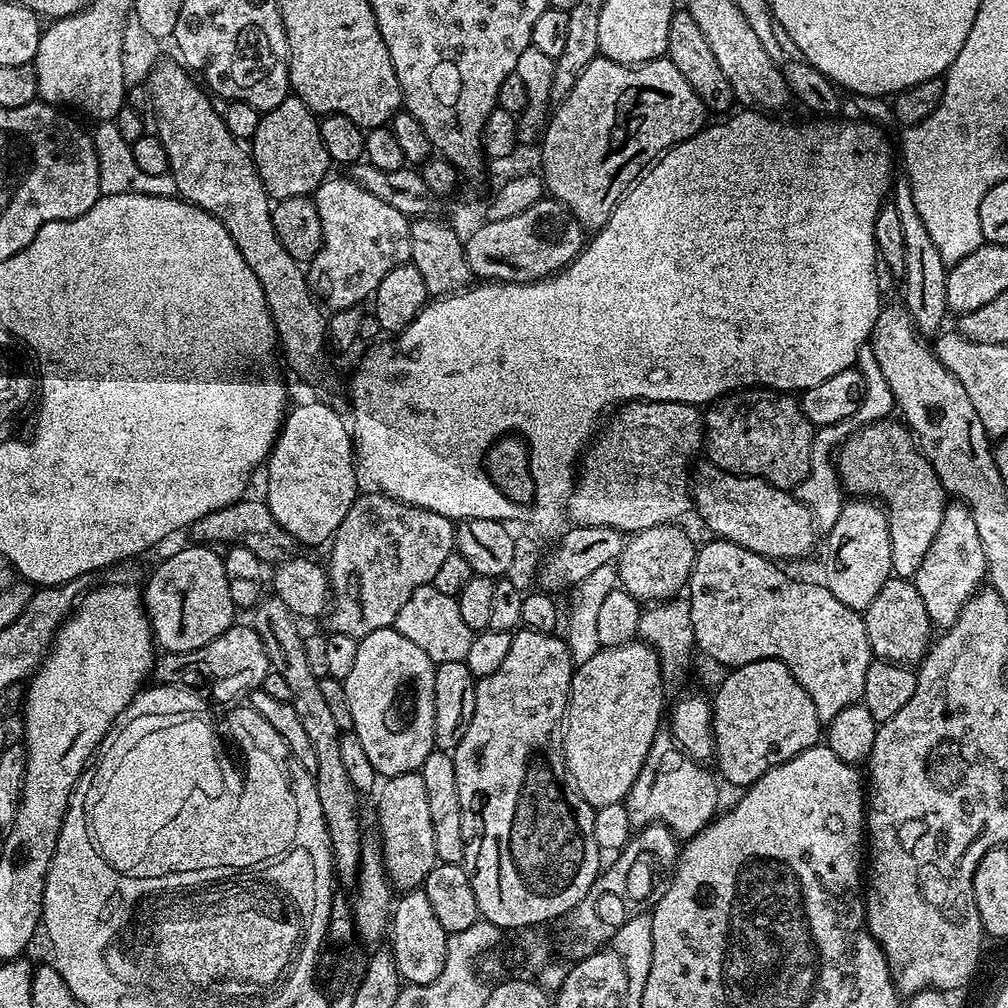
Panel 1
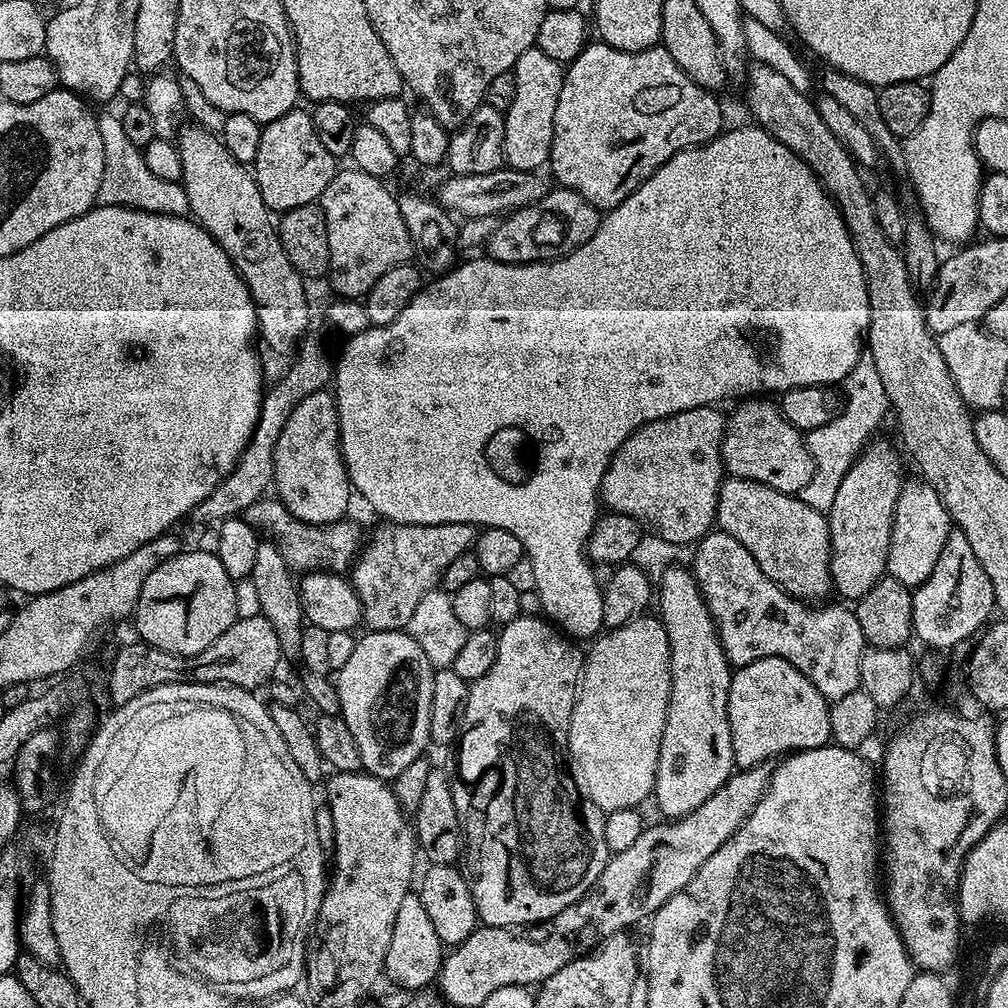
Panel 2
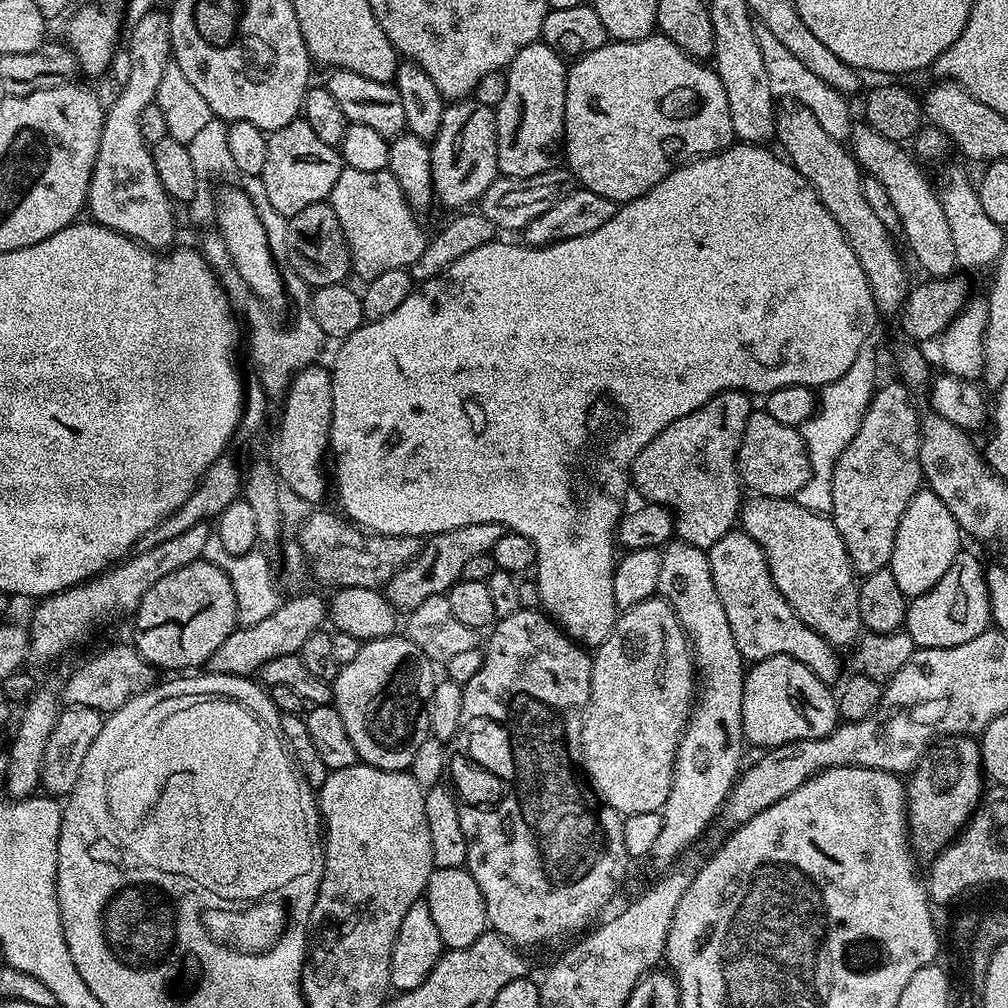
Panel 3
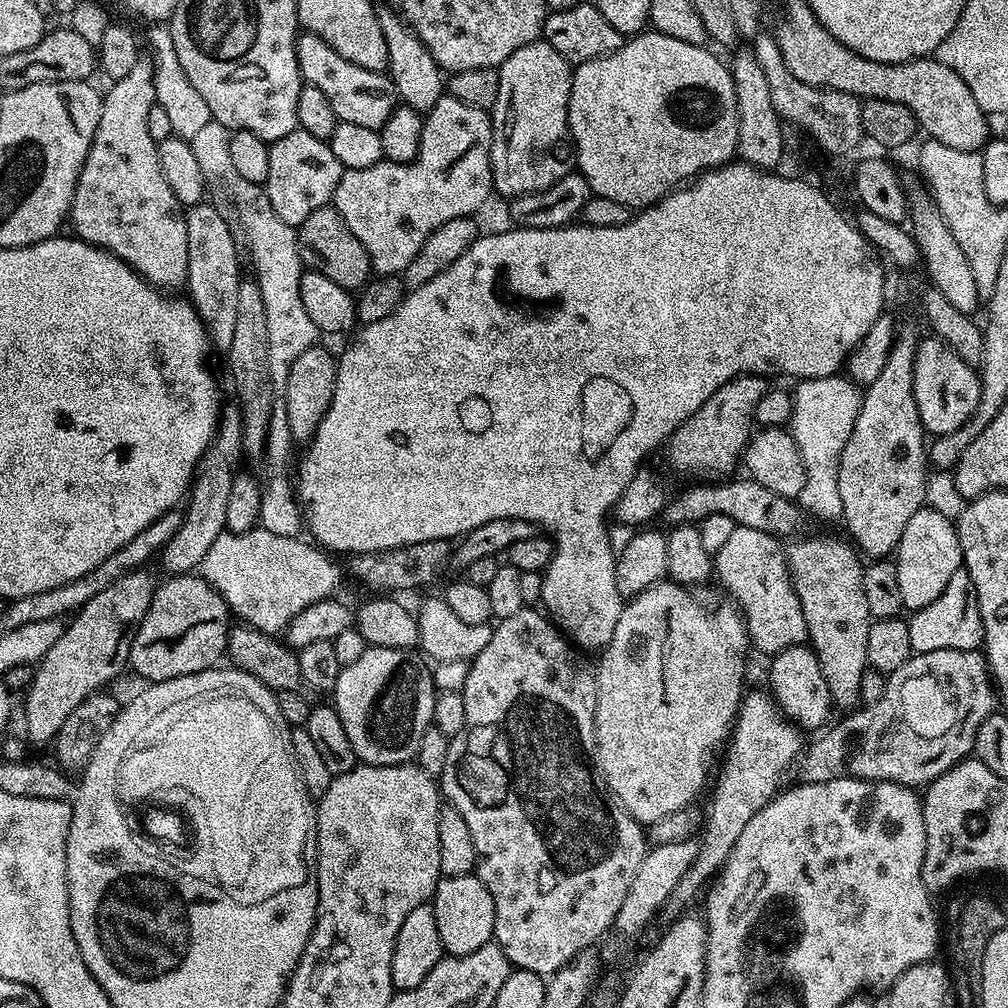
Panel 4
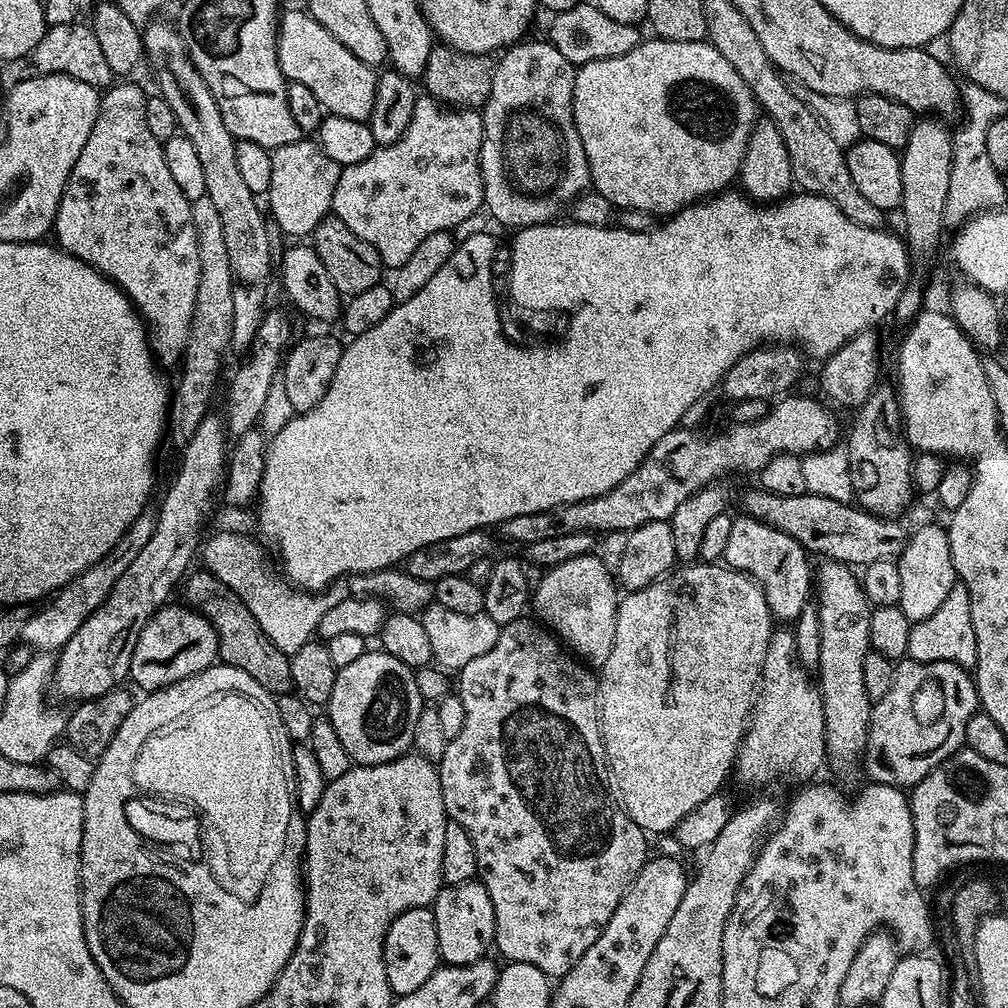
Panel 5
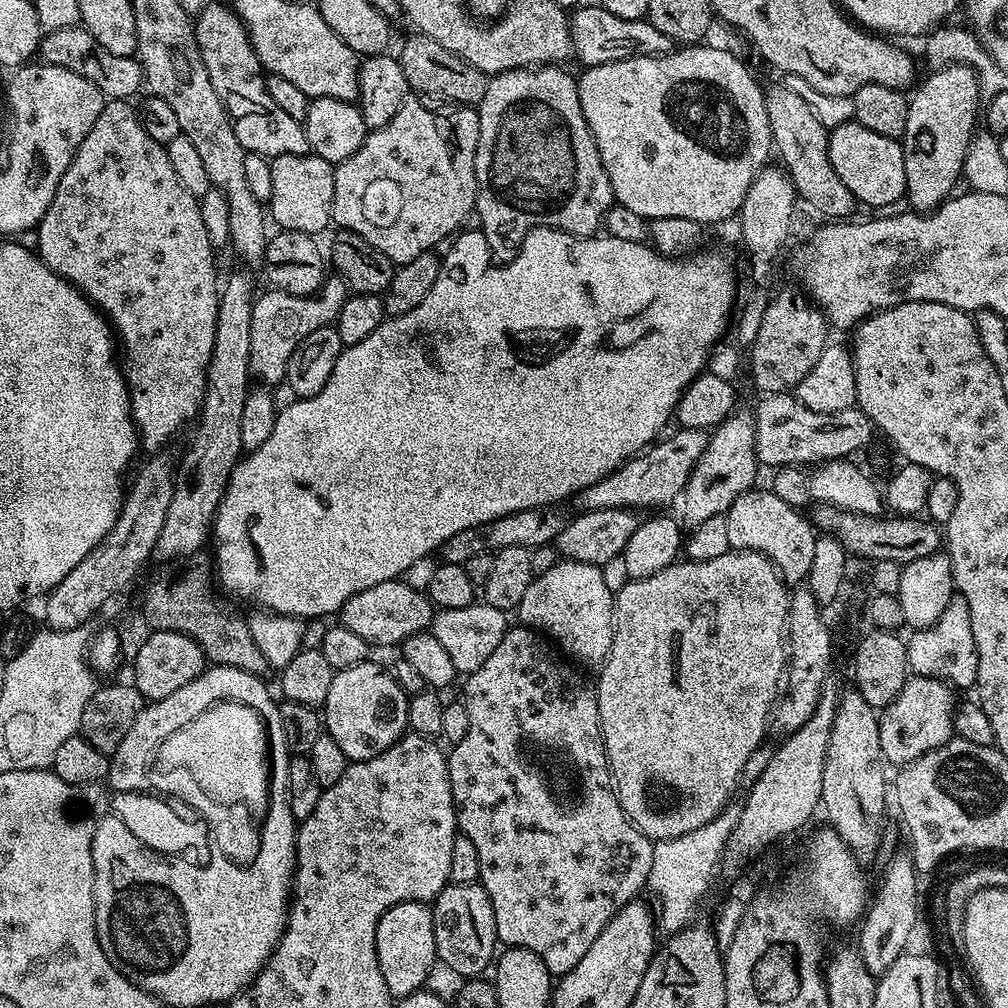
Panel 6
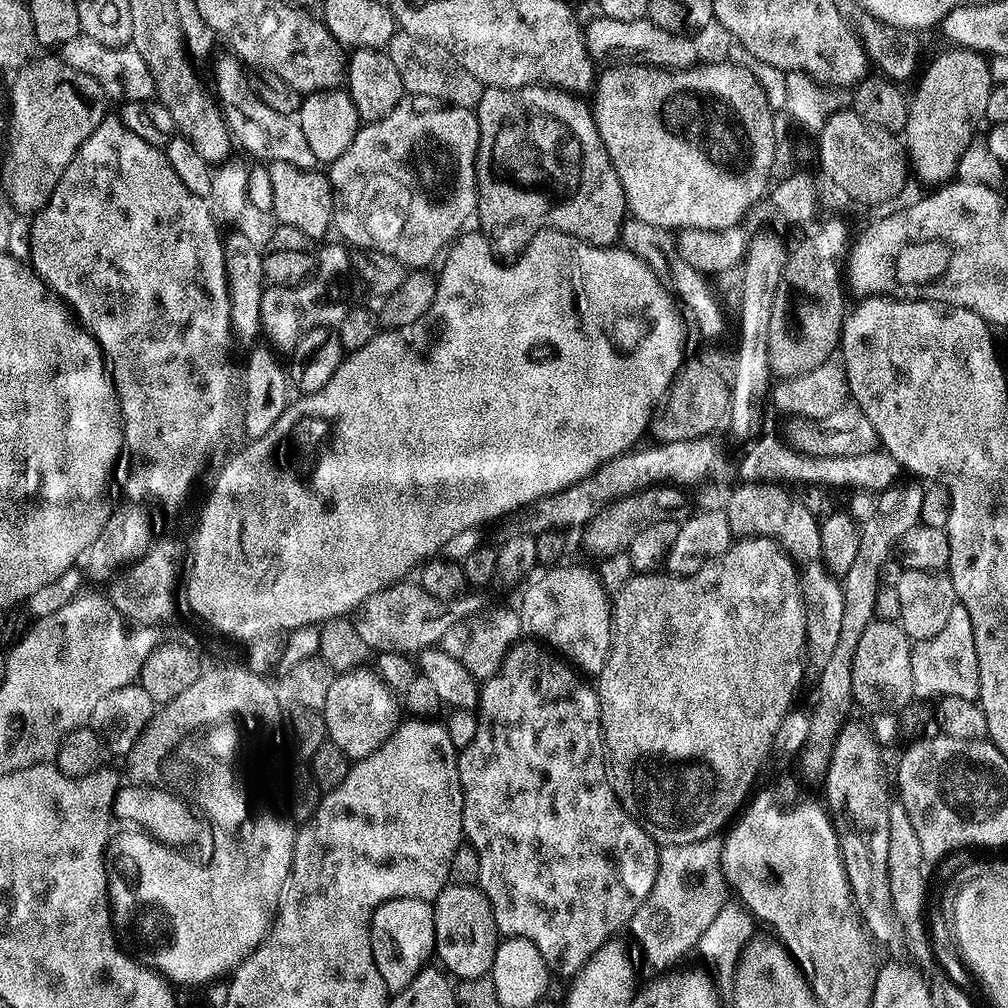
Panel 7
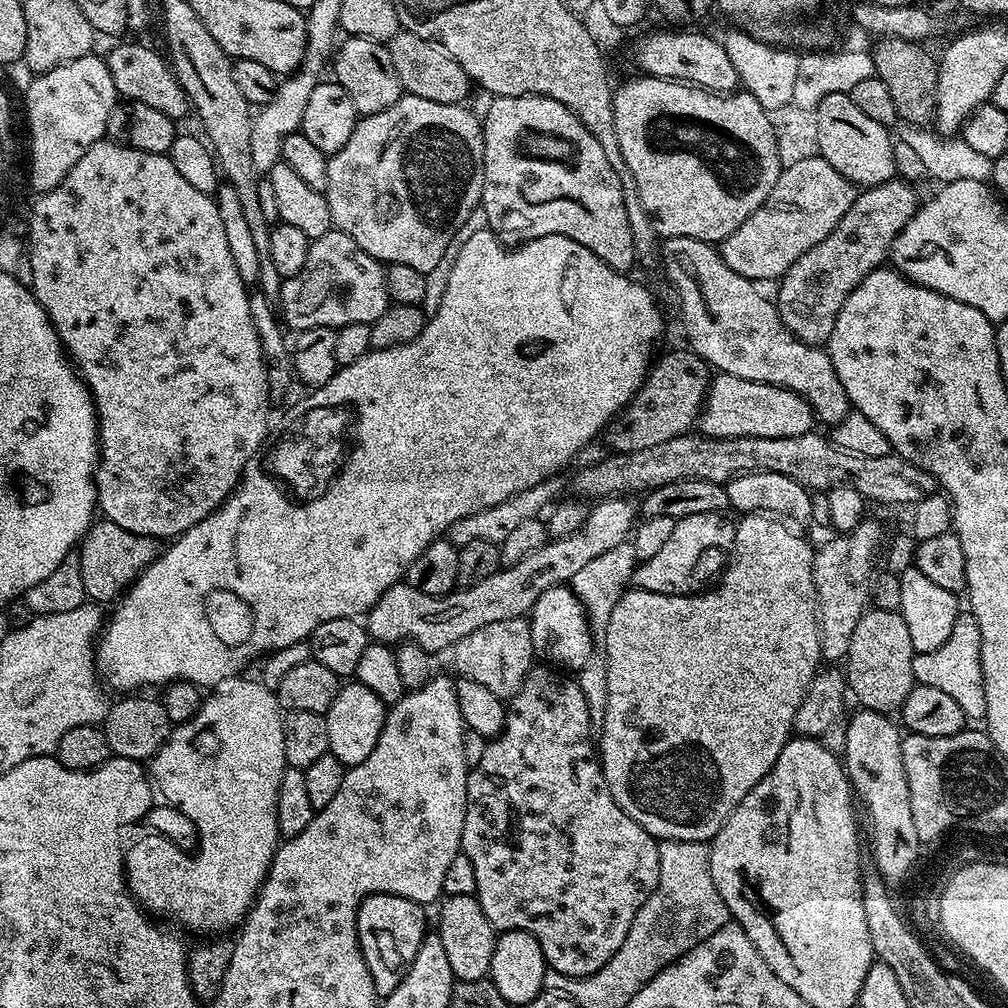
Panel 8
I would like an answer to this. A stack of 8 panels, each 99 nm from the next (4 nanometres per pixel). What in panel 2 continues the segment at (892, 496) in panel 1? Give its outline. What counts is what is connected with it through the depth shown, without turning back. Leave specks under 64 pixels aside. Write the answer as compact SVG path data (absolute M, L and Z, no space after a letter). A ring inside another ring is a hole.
M923 478L915 479L905 479L900 491L888 551L887 575L902 582L909 590L915 590L919 584L926 582L926 578L930 578L930 570L934 570L934 562L938 562L938 554L942 554L942 546L946 546L946 538L954 528L934 486L930 486Z

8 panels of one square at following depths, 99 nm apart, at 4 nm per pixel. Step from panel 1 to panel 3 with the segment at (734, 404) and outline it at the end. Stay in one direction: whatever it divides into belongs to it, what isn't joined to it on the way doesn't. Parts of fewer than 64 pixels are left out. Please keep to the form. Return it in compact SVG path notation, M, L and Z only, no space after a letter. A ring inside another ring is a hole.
M754 410L746 422L746 430L742 434L736 465L740 471L743 487L753 488L751 491L761 496L795 497L796 492L802 490L802 486L806 486L806 482L812 476L808 447L804 445L803 435L790 426L782 426L782 422L770 418L770 414L763 410Z

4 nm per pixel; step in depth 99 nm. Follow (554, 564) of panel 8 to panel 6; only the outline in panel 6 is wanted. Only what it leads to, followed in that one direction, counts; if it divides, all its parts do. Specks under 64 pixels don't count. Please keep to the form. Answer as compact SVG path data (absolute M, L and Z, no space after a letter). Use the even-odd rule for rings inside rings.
M401 578L390 582L378 582L378 586L370 586L370 590L362 590L354 594L354 598L346 601L338 613L339 623L345 624L354 634L366 638L369 646L381 644L388 648L391 644L403 645L408 636L425 631L431 625L434 605L423 591L411 588Z

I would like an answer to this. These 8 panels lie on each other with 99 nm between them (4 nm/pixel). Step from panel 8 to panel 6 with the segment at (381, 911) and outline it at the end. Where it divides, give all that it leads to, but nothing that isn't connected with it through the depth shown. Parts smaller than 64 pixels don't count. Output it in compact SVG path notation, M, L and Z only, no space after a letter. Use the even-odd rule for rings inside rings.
M407 900L386 910L378 922L376 953L382 978L386 978L386 990L390 990L393 998L403 998L421 991L427 985L424 983L432 967L438 964L431 907L418 900Z

